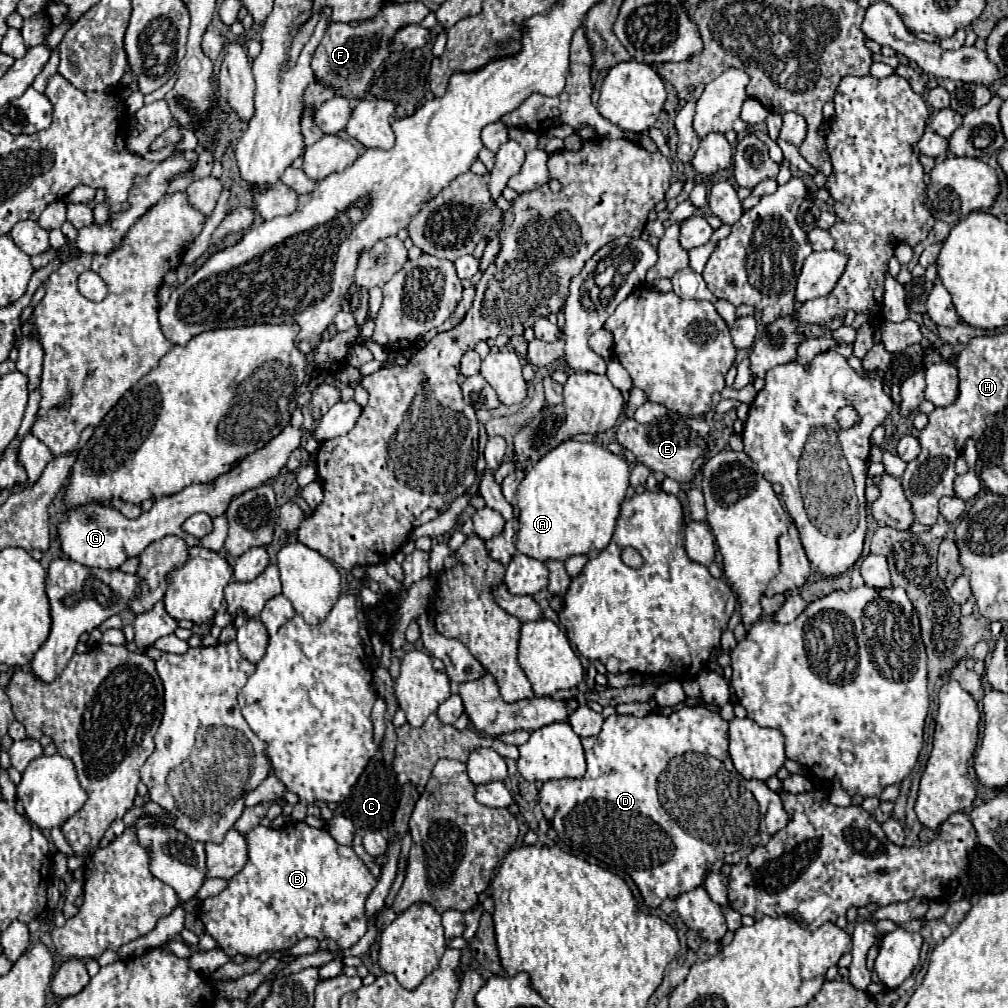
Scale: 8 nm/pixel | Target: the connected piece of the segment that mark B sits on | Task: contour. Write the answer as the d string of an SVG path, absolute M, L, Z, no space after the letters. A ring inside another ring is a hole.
M289 822L279 830L257 826L245 838L249 844L249 862L245 864L245 870L227 880L227 888L221 894L203 900L203 914L199 914L205 932L217 940L227 956L235 958L241 954L255 958L263 952L289 950L303 938L331 938L341 950L359 942L367 932L365 898L375 888L377 880L351 846L337 844L327 828L311 828L303 822Z

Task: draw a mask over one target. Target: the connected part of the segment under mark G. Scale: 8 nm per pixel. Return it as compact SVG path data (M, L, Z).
M289 424L287 428L283 428L283 432L279 436L275 436L275 440L267 442L261 450L255 450L253 454L243 458L237 466L233 466L227 474L219 476L213 484L191 484L173 496L157 498L153 502L153 508L149 512L143 512L135 520L125 518L113 506L107 506L101 502L73 506L67 510L65 520L61 520L57 524L57 538L59 538L61 550L67 558L71 558L87 568L117 570L127 558L139 556L151 542L161 540L167 534L175 534L175 536L183 538L189 547L198 546L199 539L185 534L181 530L181 524L195 512L205 512L211 518L215 518L227 510L227 504L235 496L239 496L251 488L257 488L271 478L277 478L279 470L287 464L289 454L301 446L301 438L303 438L303 432Z

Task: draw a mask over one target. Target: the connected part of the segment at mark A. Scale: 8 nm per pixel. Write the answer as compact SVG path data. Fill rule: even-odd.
M567 440L527 470L519 486L517 550L535 560L565 560L575 554L601 552L619 520L619 508L629 488L629 464L597 442Z

